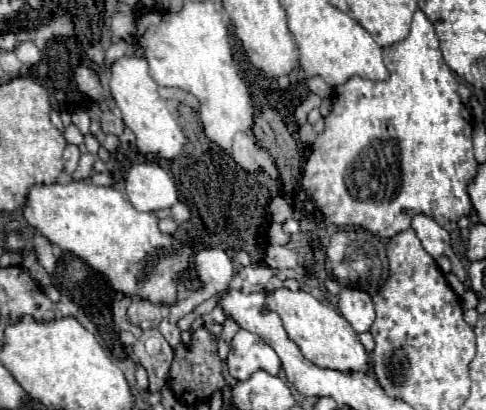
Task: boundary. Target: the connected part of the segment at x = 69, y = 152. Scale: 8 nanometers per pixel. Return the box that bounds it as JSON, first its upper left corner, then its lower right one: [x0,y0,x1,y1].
[64,145,80,175]

